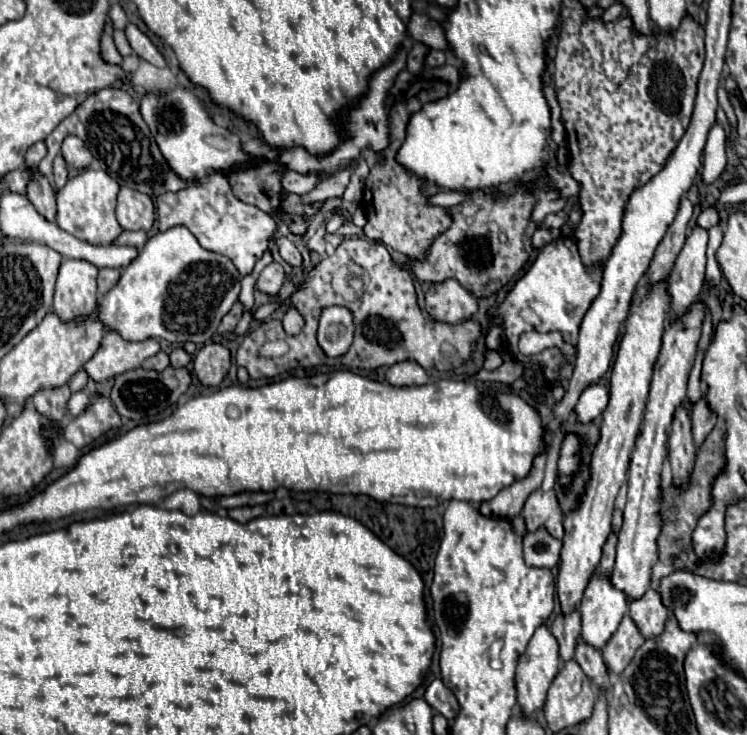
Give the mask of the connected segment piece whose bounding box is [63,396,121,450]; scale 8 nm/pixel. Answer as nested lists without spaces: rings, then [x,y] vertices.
[[[99,396],[91,402],[87,412],[73,418],[63,428],[63,438],[71,442],[75,448],[83,450],[101,436],[105,436],[109,430],[117,430],[117,428],[121,428],[121,418],[115,412],[115,406],[111,404],[109,398]]]

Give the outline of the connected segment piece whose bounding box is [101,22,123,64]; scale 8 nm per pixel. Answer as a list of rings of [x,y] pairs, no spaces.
[[[107,22],[105,24],[105,30],[103,30],[103,38],[101,38],[101,58],[105,60],[105,62],[109,62],[109,64],[121,64],[121,56],[119,56],[119,52],[117,52],[117,48],[115,48],[115,44],[113,44],[113,28],[111,28],[111,24]]]

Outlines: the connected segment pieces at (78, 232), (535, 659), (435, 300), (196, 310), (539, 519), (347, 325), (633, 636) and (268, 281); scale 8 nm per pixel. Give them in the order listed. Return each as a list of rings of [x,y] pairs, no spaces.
[[[85,170],[75,178],[69,178],[67,184],[57,192],[57,226],[95,246],[113,244],[123,232],[115,218],[117,192],[119,184],[103,170]]]
[[[541,626],[541,628],[537,628],[535,636],[531,638],[525,654],[519,658],[517,678],[515,678],[517,680],[517,706],[521,708],[521,712],[525,716],[535,714],[545,704],[549,686],[551,686],[551,682],[555,680],[555,676],[559,672],[559,652],[557,650],[559,650],[557,640],[551,636],[547,626]]]
[[[445,280],[425,294],[425,310],[437,322],[459,324],[477,312],[477,300],[457,280]]]
[[[175,226],[167,232],[157,232],[147,240],[139,256],[121,272],[119,282],[111,288],[97,304],[97,318],[105,330],[117,332],[127,342],[143,342],[147,338],[161,338],[171,344],[193,342],[199,348],[211,342],[221,318],[231,310],[239,298],[241,276],[233,262],[215,252],[207,252],[199,246],[195,236],[183,228]]]
[[[535,490],[527,498],[521,516],[529,532],[545,528],[551,536],[563,538],[563,514],[561,514],[561,508],[553,490],[551,492]]]
[[[341,306],[325,308],[321,314],[319,332],[317,332],[317,340],[323,352],[331,358],[343,356],[351,346],[351,338],[353,338],[351,312]]]
[[[625,616],[617,632],[611,636],[611,640],[601,650],[609,672],[613,676],[619,676],[627,668],[627,664],[633,660],[641,644],[643,644],[643,636],[639,634],[635,622],[629,616]]]
[[[271,262],[257,278],[257,290],[263,292],[263,294],[269,294],[269,296],[275,296],[279,292],[279,288],[283,286],[285,282],[285,270],[281,264],[277,262]]]

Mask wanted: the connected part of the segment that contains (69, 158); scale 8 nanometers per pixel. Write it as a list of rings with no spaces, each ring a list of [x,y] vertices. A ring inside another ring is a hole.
[[[67,136],[63,140],[63,146],[61,146],[61,154],[65,158],[65,162],[77,170],[85,170],[91,166],[93,162],[93,156],[89,152],[89,148],[85,146],[85,142],[77,136]]]

